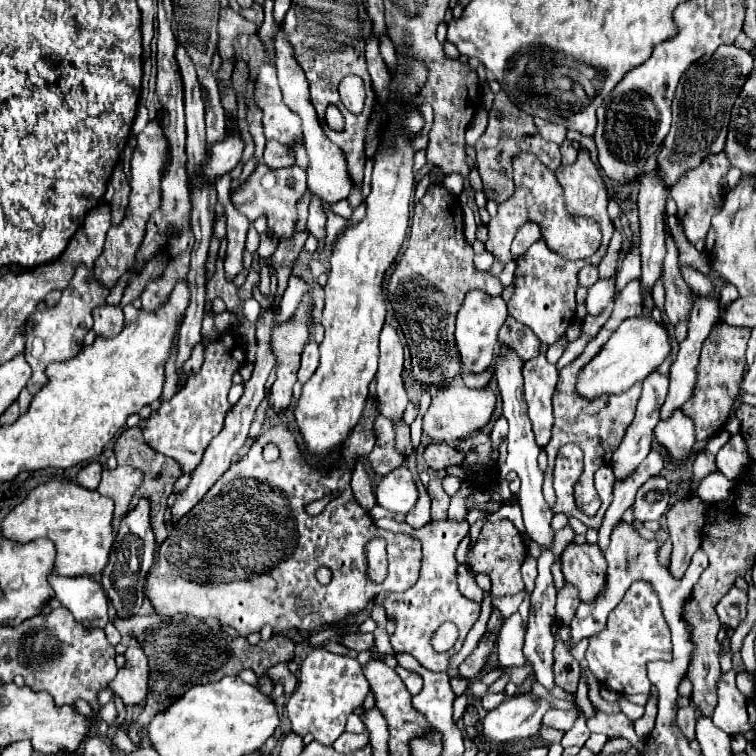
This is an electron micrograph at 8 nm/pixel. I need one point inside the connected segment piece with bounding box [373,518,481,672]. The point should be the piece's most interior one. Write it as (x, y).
(417, 613)

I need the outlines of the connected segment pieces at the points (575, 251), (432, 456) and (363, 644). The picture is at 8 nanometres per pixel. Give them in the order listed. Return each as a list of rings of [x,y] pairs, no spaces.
[[[519,154],[513,158],[513,180],[515,180],[513,196],[509,200],[505,200],[503,204],[499,204],[497,216],[491,218],[491,222],[487,224],[489,240],[487,240],[485,248],[489,252],[493,252],[497,256],[497,260],[501,260],[505,264],[511,260],[509,246],[511,246],[517,230],[523,224],[527,224],[529,220],[537,222],[541,226],[543,236],[547,236],[547,244],[551,248],[555,248],[555,252],[561,252],[561,256],[565,256],[569,260],[593,256],[593,252],[599,248],[599,242],[601,242],[601,230],[595,220],[589,220],[589,218],[571,220],[567,216],[565,206],[563,206],[561,184],[553,170],[545,168],[545,164],[541,164],[541,160],[537,160],[537,156],[533,156],[533,154]]]
[[[437,442],[437,444],[429,444],[423,452],[425,462],[431,470],[443,470],[447,466],[459,466],[463,462],[461,452],[457,452],[453,446],[445,444],[445,442]]]
[[[357,631],[355,634],[345,634],[345,636],[341,638],[341,644],[343,644],[345,648],[349,648],[349,650],[361,652],[361,650],[371,648],[371,646],[375,644],[375,640],[373,640],[372,633],[362,633]]]

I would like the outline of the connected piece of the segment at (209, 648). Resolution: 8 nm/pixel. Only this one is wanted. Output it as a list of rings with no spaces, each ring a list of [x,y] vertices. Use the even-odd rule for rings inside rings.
[[[131,616],[131,618],[115,618],[113,624],[117,630],[125,630],[125,634],[135,636],[145,656],[149,658],[149,694],[145,702],[147,706],[139,714],[135,726],[129,732],[129,738],[135,744],[139,744],[141,728],[149,724],[153,714],[159,712],[161,708],[167,708],[173,700],[185,694],[187,688],[195,684],[219,682],[223,676],[239,674],[241,670],[253,670],[261,678],[259,690],[263,694],[269,694],[273,690],[273,684],[265,680],[265,672],[275,664],[281,662],[289,664],[295,658],[295,642],[283,634],[273,634],[271,640],[251,646],[247,638],[233,636],[225,630],[215,632],[215,628],[209,628],[203,622],[173,622],[173,620],[161,620],[159,616]]]

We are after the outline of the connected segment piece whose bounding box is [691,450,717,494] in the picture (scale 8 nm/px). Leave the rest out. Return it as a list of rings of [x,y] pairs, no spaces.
[[[707,450],[699,452],[697,458],[695,458],[695,462],[693,462],[693,472],[695,472],[695,476],[693,476],[693,482],[691,482],[691,494],[695,492],[695,488],[697,488],[697,484],[701,482],[701,478],[707,476],[707,474],[711,474],[711,472],[715,472],[715,470],[717,470],[717,466],[715,466],[715,456],[713,456],[711,452],[707,452]]]

